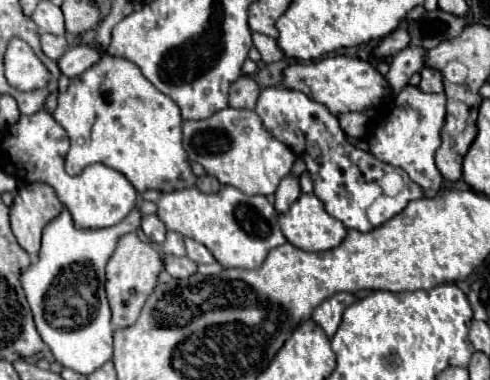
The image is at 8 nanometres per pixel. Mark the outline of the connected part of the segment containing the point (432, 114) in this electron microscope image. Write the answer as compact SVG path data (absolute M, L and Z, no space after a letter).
M404 86L390 104L378 108L376 116L370 120L366 134L370 152L394 168L402 168L412 182L416 182L426 198L434 198L442 186L442 174L434 164L434 152L440 146L440 128L446 114L446 94L422 94L418 86Z

